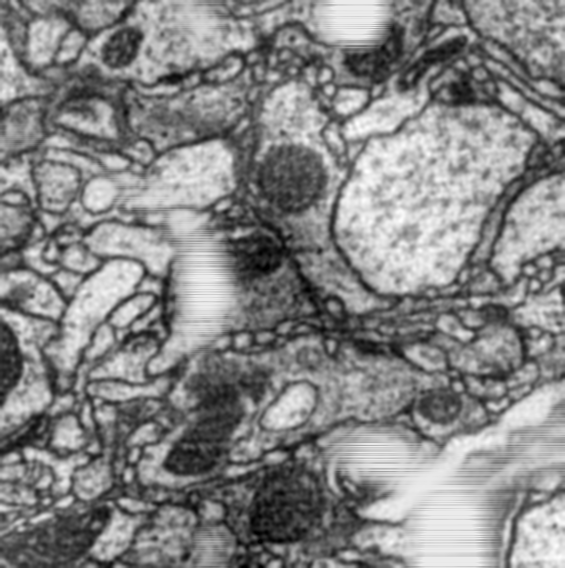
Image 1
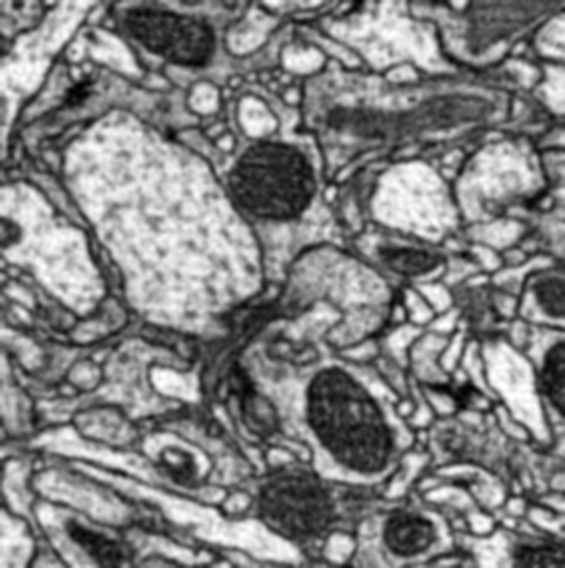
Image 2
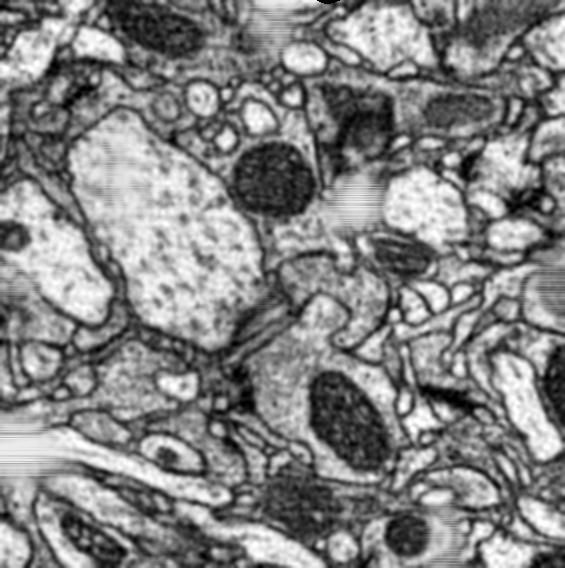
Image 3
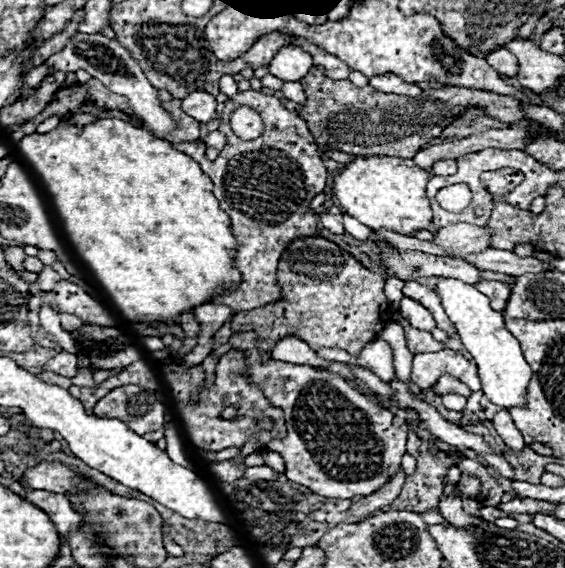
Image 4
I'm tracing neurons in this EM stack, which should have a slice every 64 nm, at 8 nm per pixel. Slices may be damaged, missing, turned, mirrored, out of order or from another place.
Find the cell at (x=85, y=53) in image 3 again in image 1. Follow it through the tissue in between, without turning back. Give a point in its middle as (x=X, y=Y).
(x=406, y=93)

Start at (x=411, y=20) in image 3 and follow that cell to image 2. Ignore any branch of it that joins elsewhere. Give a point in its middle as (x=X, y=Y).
(x=380, y=29)

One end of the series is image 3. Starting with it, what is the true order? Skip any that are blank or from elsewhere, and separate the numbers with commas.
3, 2, 4, 1

